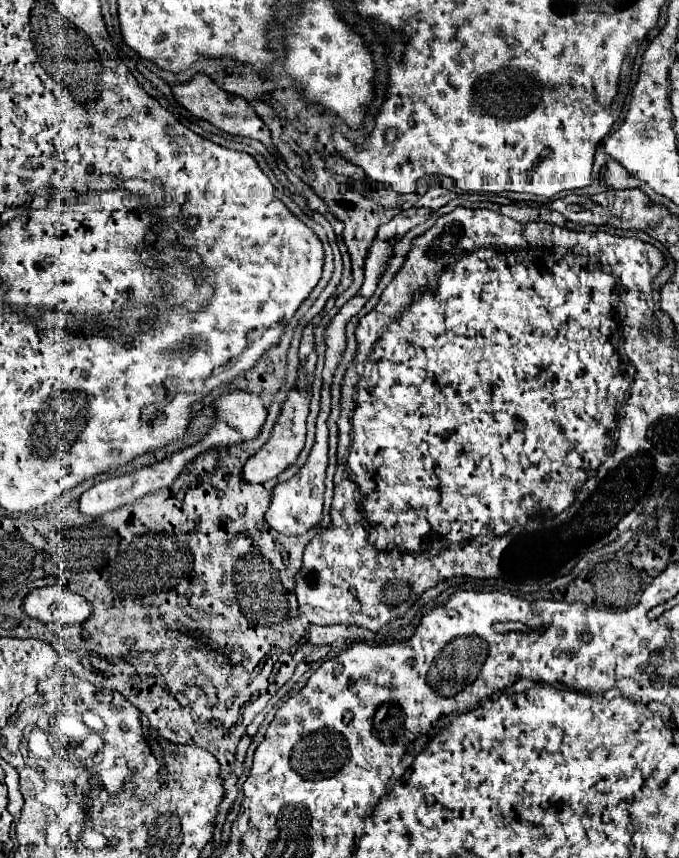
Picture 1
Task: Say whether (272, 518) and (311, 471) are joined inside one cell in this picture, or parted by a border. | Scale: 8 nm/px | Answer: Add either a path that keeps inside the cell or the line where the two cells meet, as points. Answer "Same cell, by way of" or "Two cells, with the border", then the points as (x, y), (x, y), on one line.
Same cell, by way of (283, 507), (298, 500)

